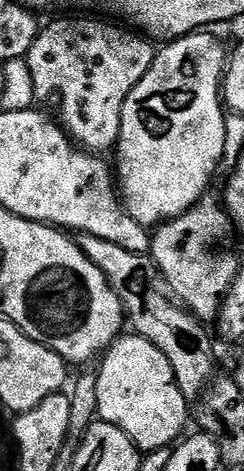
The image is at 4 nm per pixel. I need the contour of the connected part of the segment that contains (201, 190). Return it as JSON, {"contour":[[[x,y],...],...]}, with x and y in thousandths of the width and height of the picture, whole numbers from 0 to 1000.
{"contour":[[[807,68],[770,72],[758,81],[693,87],[676,96],[689,100],[676,106],[660,104],[643,113],[635,127],[623,130],[623,142],[598,153],[598,161],[582,161],[582,170],[566,170],[549,195],[533,195],[533,204],[500,229],[492,293],[467,312],[467,329],[475,327],[467,369],[484,380],[484,410],[492,427],[508,431],[508,448],[533,459],[549,459],[549,467],[566,467],[566,476],[611,484],[635,484],[693,471],[701,463],[721,463],[734,454],[758,454],[783,437],[803,435],[824,420],[857,410],[852,393],[869,386],[869,367],[898,357],[902,342],[918,335],[918,316],[934,310],[934,259],[918,253],[926,227],[910,214],[910,168],[926,146],[926,106],[918,115],[914,93],[877,74],[852,70],[869,68]]]}

